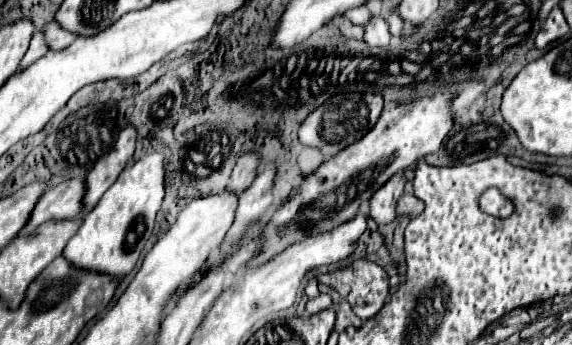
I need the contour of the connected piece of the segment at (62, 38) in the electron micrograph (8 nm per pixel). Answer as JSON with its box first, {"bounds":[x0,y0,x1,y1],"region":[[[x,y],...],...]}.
{"bounds":[41,22,77,50],"region":[[[49,22],[41,28],[41,32],[45,34],[45,42],[47,42],[47,48],[49,50],[61,50],[61,48],[67,48],[77,36],[63,30],[57,22]]]}

